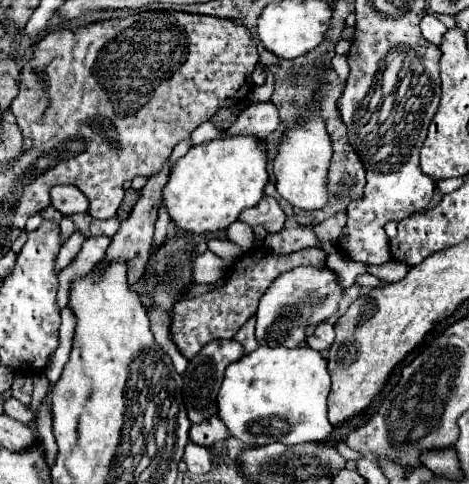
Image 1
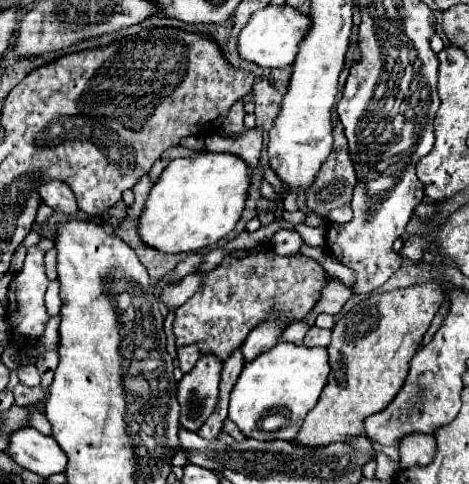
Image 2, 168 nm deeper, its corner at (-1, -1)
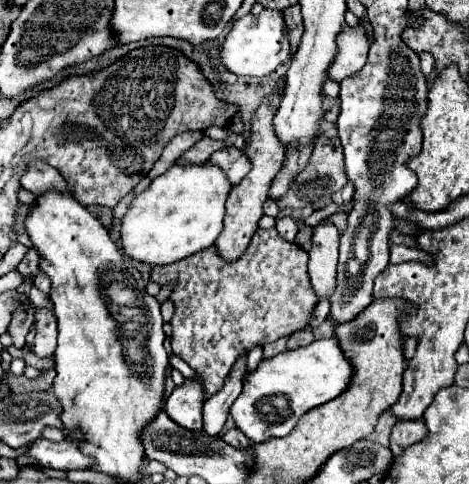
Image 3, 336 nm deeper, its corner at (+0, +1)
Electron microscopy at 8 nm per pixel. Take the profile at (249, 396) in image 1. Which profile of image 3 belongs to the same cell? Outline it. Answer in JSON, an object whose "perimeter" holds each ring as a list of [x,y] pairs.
{"perimeter":[[[335,337],[317,339],[307,347],[283,351],[273,359],[261,361],[247,377],[243,393],[231,405],[235,427],[253,443],[273,437],[285,437],[297,425],[299,417],[335,397],[339,397],[353,379],[353,365],[343,355]]]}

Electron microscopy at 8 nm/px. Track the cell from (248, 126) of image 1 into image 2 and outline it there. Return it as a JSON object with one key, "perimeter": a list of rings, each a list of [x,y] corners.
{"perimeter":[[[252,127],[244,129],[244,133],[236,137],[222,137],[222,135],[210,135],[206,137],[208,151],[220,151],[220,153],[234,153],[242,157],[252,169],[258,165],[260,149],[262,149],[262,129]]]}

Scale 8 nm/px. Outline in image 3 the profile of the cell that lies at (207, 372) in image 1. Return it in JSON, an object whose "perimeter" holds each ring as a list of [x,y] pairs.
{"perimeter":[[[199,379],[185,381],[181,387],[175,387],[165,401],[165,413],[183,429],[199,431],[203,427],[203,399],[205,395]]]}

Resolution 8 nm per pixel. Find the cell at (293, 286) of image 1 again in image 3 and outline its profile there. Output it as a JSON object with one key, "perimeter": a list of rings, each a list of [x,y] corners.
{"perimeter":[[[241,355],[235,363],[235,367],[231,369],[231,373],[225,379],[225,385],[219,393],[215,393],[213,397],[209,397],[203,405],[203,431],[209,437],[217,437],[225,425],[225,419],[229,415],[229,407],[231,403],[239,397],[239,393],[243,391],[243,373],[245,373],[245,361],[247,355]]]}

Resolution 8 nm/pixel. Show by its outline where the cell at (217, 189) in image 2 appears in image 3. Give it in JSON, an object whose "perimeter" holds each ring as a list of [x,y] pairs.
{"perimeter":[[[211,163],[199,165],[173,165],[163,175],[155,177],[151,185],[133,199],[129,211],[121,219],[121,251],[141,263],[147,265],[171,265],[185,257],[191,257],[215,243],[219,233],[223,231],[223,215],[225,215],[225,199],[231,191],[231,183],[227,183],[227,175],[219,171],[219,167],[211,167]]]}

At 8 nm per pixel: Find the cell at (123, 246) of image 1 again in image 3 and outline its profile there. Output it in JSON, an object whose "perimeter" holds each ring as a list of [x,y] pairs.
{"perimeter":[[[203,137],[201,141],[197,141],[177,163],[191,163],[191,165],[203,165],[209,161],[211,153],[219,151],[219,149],[225,149],[227,143],[225,141],[215,141],[215,139],[209,139],[209,137]]]}

